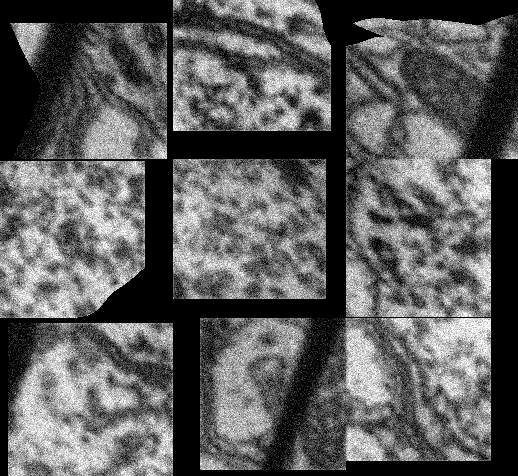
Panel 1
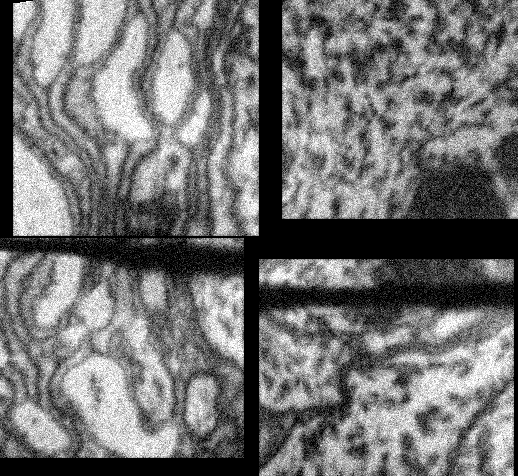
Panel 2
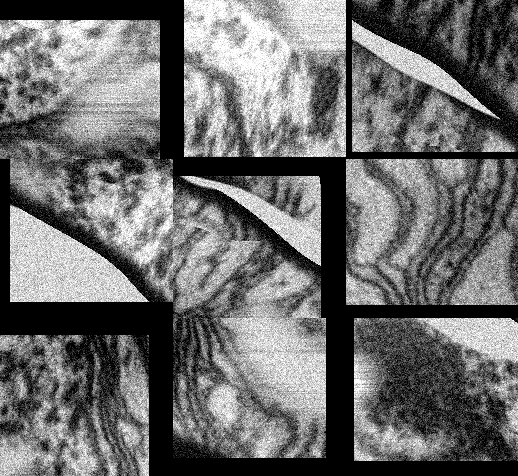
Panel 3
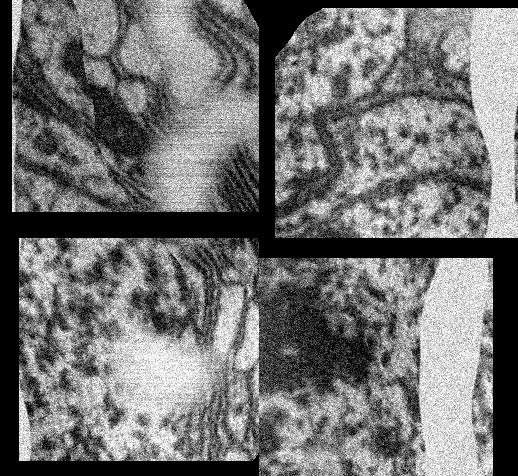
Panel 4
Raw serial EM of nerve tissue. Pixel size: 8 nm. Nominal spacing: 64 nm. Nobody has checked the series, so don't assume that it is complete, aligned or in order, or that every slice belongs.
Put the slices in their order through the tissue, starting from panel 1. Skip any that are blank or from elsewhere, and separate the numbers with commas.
1, 4, 2, 3

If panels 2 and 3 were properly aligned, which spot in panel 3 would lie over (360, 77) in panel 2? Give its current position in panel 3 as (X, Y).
(161, 225)

